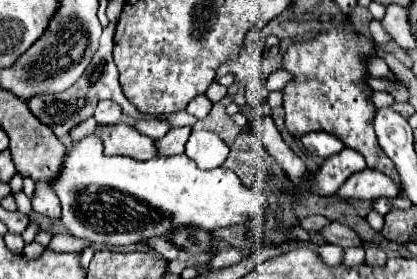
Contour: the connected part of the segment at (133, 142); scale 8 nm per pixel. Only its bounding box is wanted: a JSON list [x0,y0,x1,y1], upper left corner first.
[94,124,158,160]

